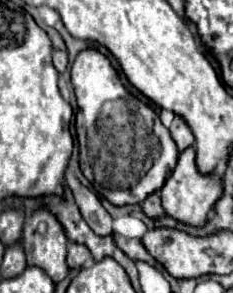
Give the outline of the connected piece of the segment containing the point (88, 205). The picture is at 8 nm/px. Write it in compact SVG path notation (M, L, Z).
M71 169L65 171L65 183L69 185L69 189L73 191L75 203L83 215L83 219L87 221L87 225L97 233L97 235L109 235L111 229L111 215L103 209L101 201L97 199L97 195L87 189L85 185L81 185L81 181L71 173Z

